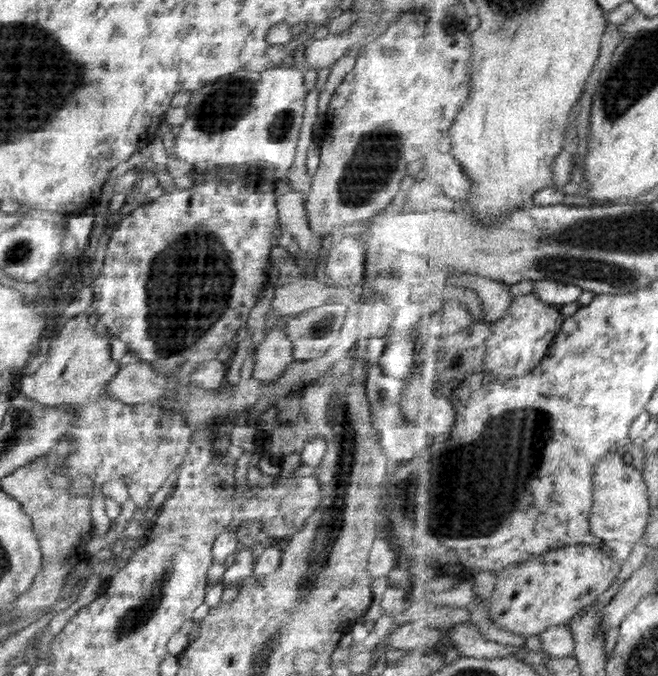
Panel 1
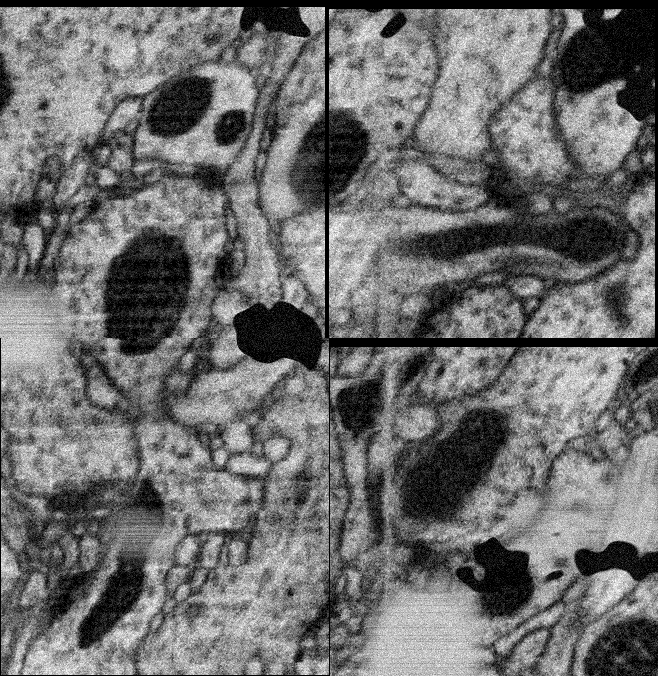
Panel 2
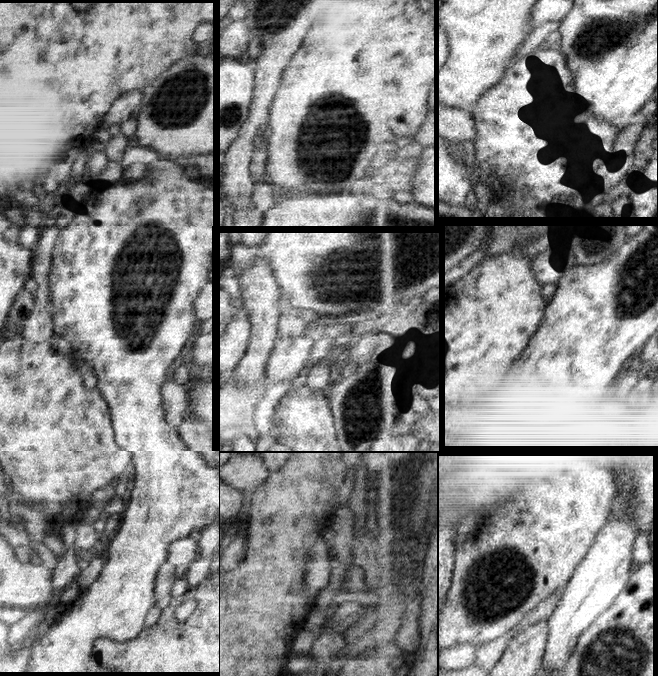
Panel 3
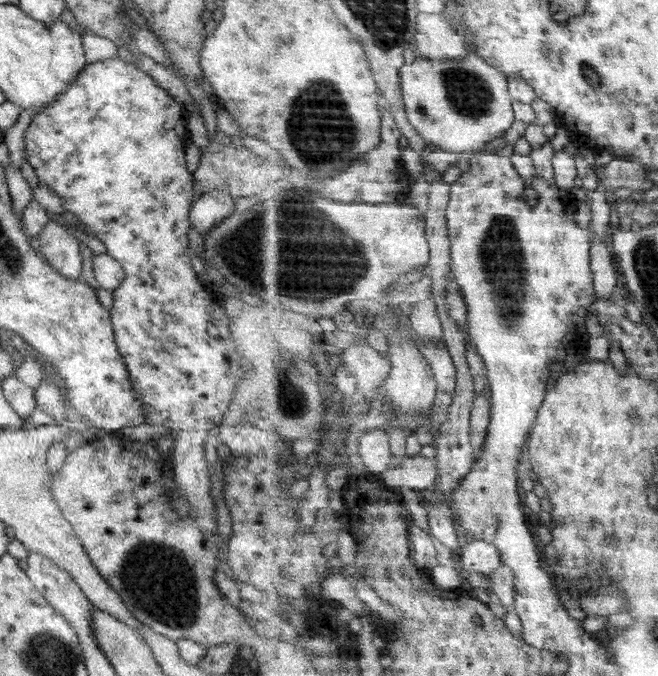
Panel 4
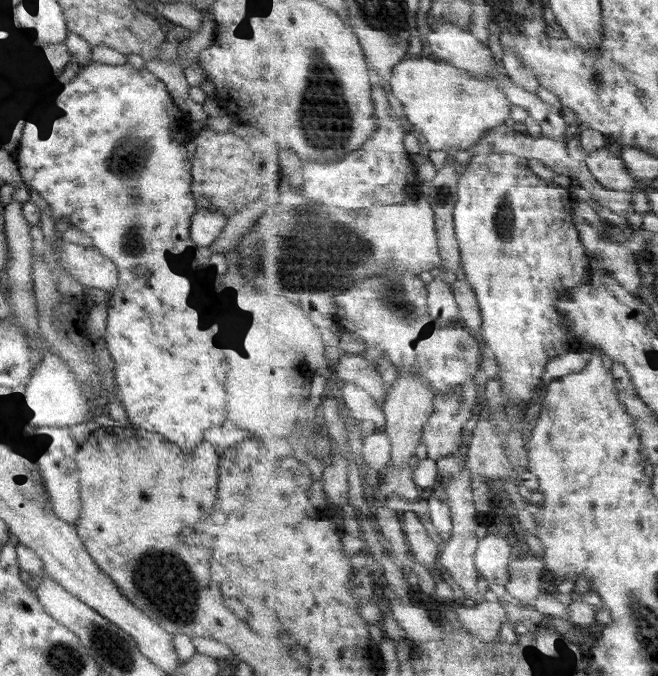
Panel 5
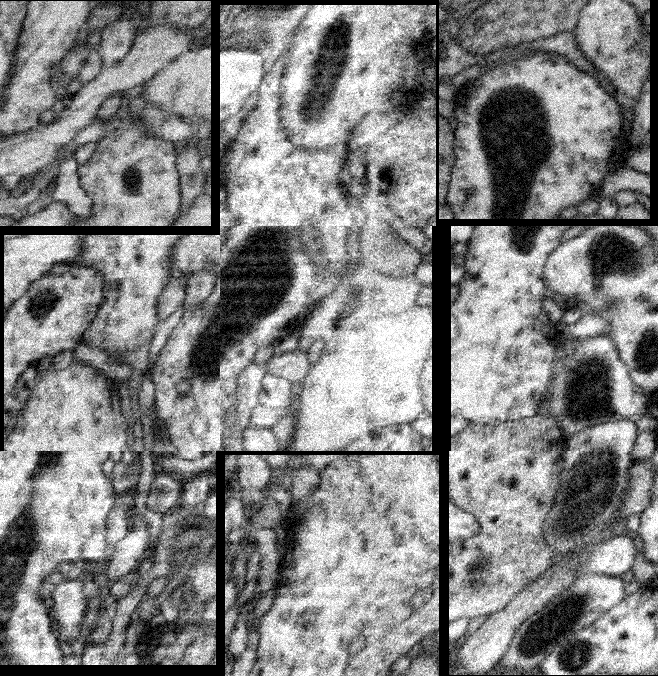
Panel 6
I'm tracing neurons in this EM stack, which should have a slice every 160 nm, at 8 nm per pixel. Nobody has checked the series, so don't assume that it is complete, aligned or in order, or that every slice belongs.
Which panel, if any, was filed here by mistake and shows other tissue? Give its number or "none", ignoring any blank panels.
none

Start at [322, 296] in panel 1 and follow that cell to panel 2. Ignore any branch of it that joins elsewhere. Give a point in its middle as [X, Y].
[229, 308]

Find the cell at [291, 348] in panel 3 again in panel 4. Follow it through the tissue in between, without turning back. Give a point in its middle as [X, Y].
[371, 367]

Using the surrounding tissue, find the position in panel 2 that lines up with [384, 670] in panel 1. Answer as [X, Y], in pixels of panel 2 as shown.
[354, 672]

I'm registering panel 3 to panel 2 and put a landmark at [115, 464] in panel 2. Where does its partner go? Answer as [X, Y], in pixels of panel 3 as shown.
[113, 461]

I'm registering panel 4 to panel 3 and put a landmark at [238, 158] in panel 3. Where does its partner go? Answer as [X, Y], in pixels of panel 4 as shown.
[413, 158]

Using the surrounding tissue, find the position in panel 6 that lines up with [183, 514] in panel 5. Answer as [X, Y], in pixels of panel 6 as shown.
[468, 504]

